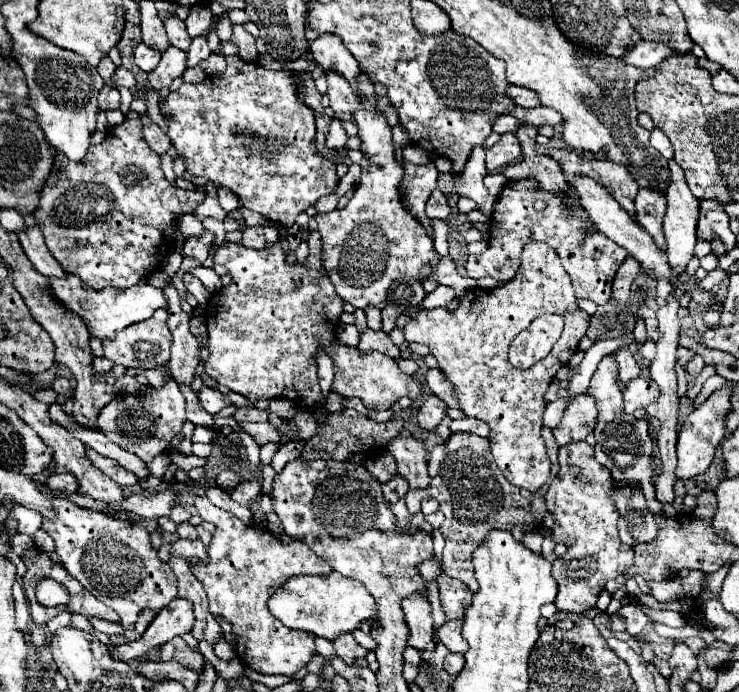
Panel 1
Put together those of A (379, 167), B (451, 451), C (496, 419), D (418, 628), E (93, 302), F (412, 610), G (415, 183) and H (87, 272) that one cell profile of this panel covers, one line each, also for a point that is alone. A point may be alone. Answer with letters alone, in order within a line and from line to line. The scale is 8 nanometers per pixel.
A
B
C
D F
E
G
H

